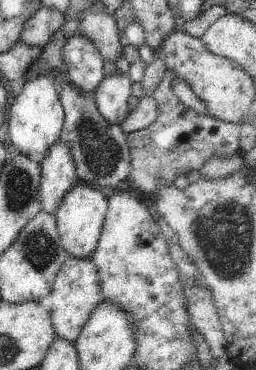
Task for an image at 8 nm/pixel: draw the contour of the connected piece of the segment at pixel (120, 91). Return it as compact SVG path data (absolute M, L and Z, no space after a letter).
M117 71L112 76L105 76L100 82L95 96L98 112L110 125L121 125L129 116L128 98L134 84L126 73Z

